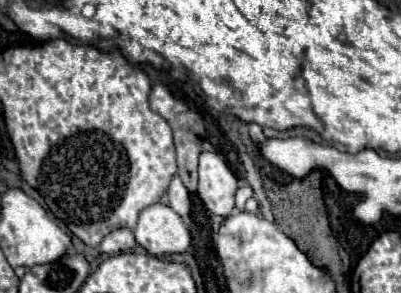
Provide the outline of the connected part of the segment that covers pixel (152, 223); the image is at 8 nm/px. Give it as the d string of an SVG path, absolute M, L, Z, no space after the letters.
M164 203L146 207L140 213L134 235L136 243L154 257L186 253L190 247L190 233L180 215Z

